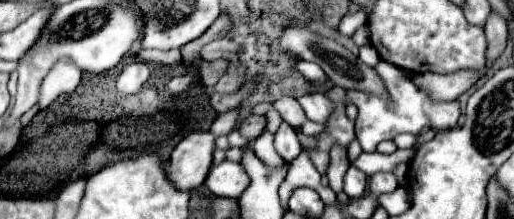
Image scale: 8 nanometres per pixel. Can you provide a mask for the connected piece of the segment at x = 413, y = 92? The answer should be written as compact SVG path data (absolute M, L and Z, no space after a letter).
M380 61L376 65L376 71L380 71L378 75L384 79L388 93L390 93L390 101L384 101L376 95L368 95L362 91L348 91L346 103L354 103L358 105L358 117L356 117L356 139L358 139L362 151L374 152L376 145L380 141L386 139L394 139L398 133L412 133L418 135L426 125L428 127L436 127L436 129L452 129L458 123L460 117L460 107L458 101L448 101L448 103L434 103L428 99L428 95L424 91L420 91L408 77L404 77L404 71Z

